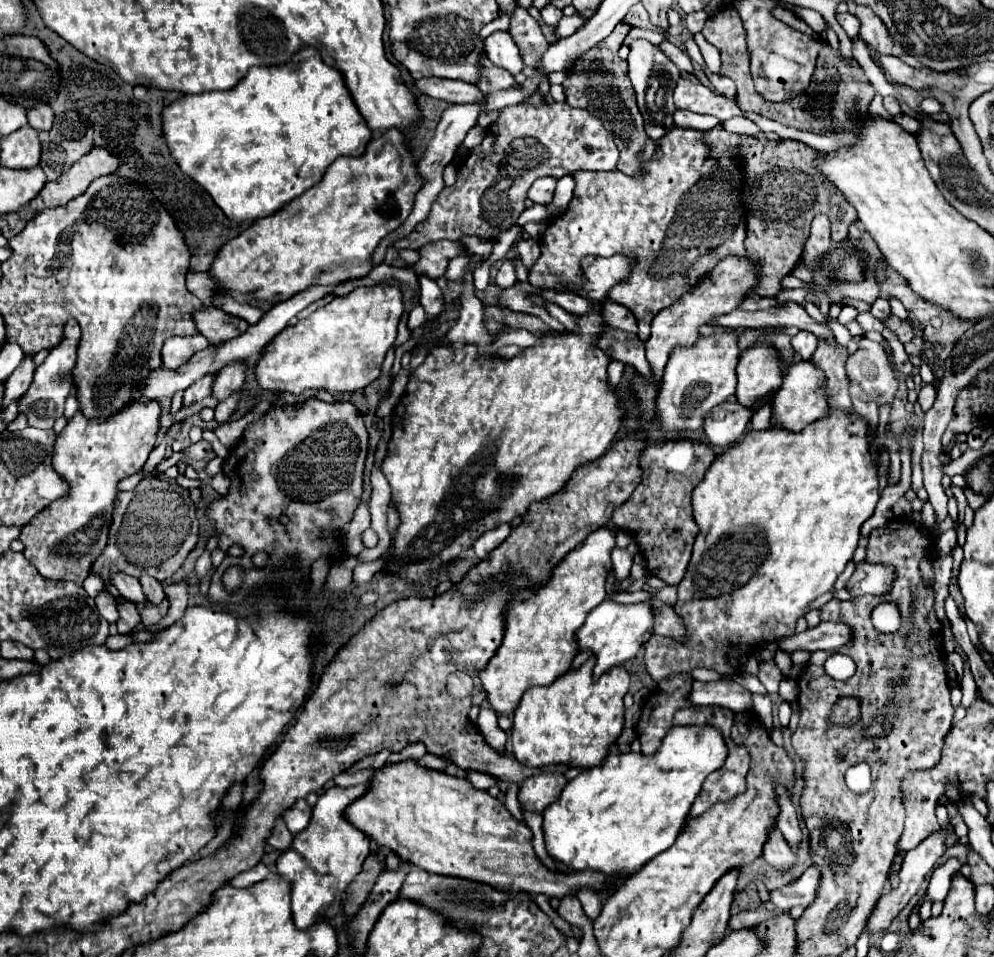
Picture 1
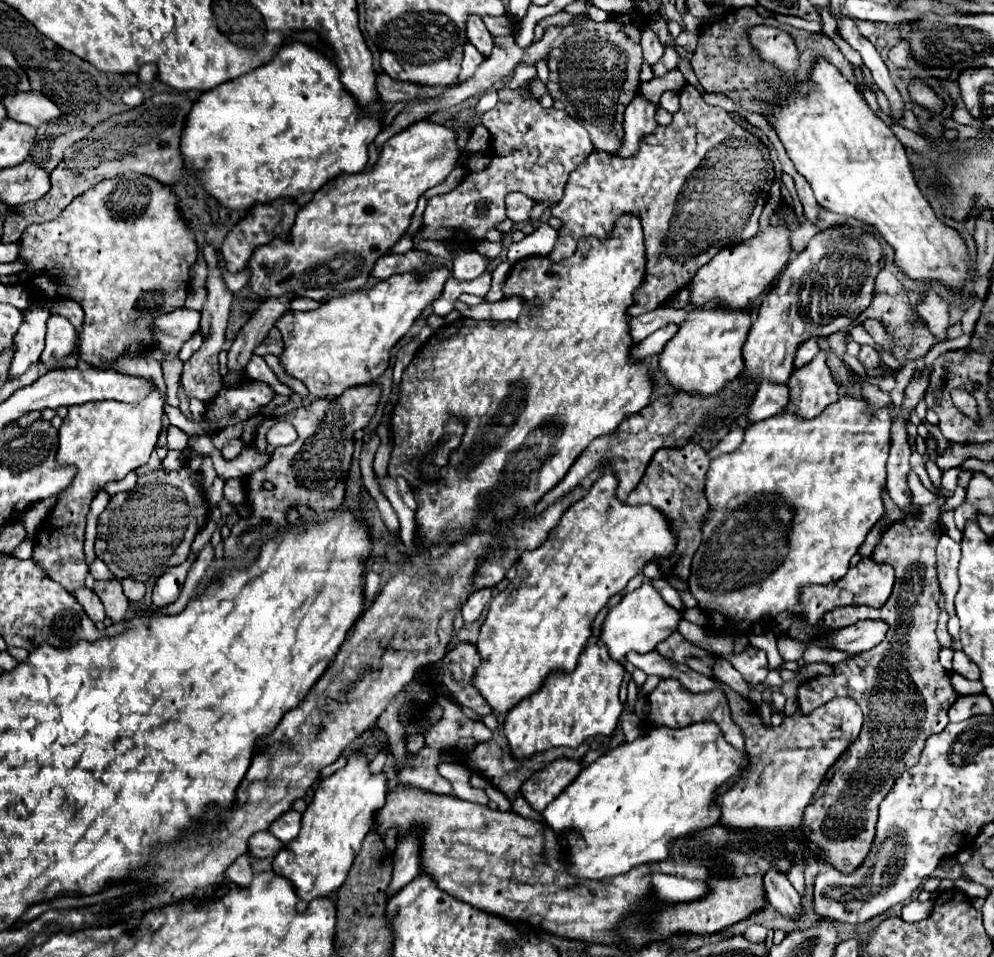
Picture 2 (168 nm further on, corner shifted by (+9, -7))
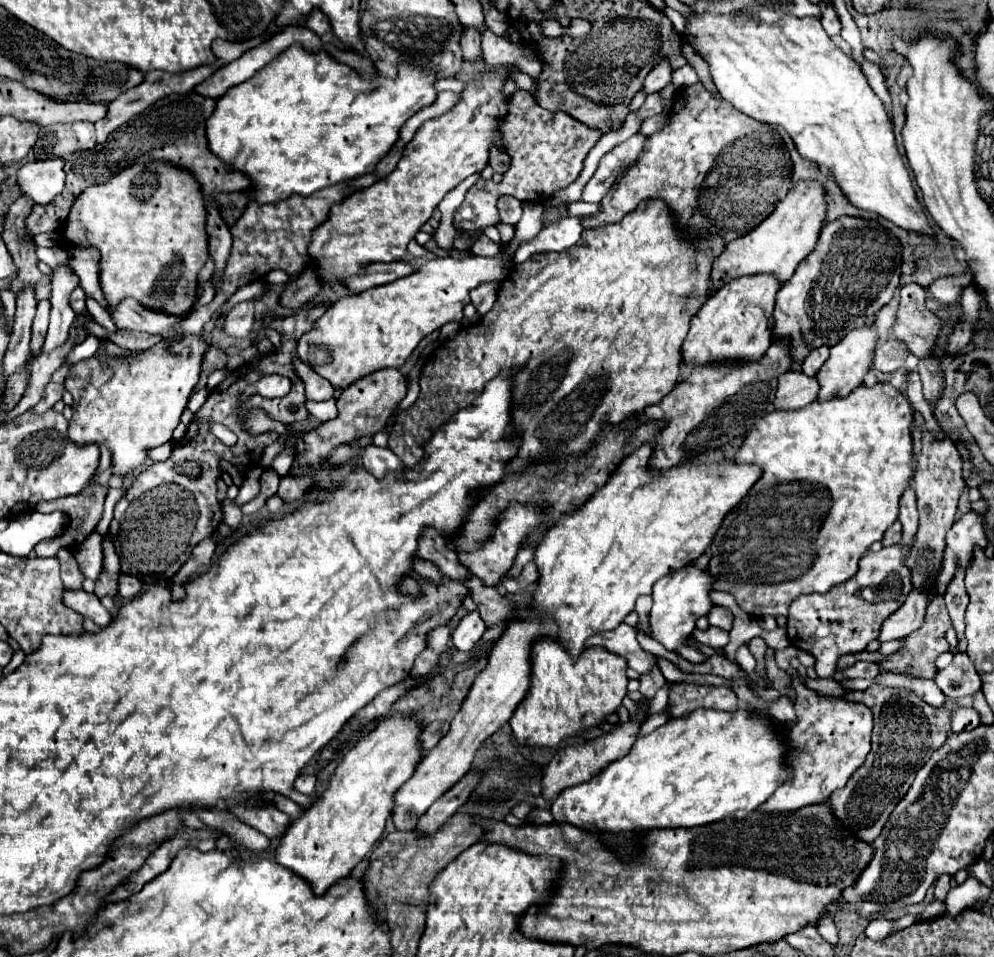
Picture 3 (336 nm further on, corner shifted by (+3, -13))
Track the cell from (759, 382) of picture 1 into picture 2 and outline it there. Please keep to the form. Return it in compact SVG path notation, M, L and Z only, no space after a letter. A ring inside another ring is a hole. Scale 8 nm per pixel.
M836 225L814 235L802 253L790 257L786 269L778 277L778 283L770 289L770 293L758 307L758 315L752 323L748 341L744 343L746 369L742 377L754 377L756 381L768 379L776 383L786 383L794 371L792 365L796 349L804 341L814 337L828 337L832 333L846 329L870 305L874 297L874 281L882 269L880 261L882 261L880 235L868 225L862 227Z

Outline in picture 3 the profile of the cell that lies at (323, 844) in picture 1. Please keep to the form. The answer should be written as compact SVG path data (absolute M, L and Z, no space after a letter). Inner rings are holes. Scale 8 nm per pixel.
M392 715L380 721L372 733L344 755L322 797L280 839L275 853L277 863L308 881L316 897L348 877L382 837L386 819L394 809L394 793L412 777L416 763L422 759L416 745L418 733L420 725L414 715Z

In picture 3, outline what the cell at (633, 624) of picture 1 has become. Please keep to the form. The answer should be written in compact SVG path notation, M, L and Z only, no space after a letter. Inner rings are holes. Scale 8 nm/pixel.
M686 565L682 571L674 571L668 577L662 577L652 589L652 609L648 623L648 637L660 641L668 651L676 651L692 635L694 623L698 617L708 615L712 603L708 593L712 589L712 579L708 571L700 571L692 565Z

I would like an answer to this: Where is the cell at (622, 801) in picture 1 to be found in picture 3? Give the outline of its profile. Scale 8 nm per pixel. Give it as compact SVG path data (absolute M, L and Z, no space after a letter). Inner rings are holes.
M740 679L734 681L734 693L738 695L736 713L698 709L688 717L670 719L654 733L638 737L626 757L610 763L592 781L564 789L550 807L554 821L594 831L602 843L608 843L608 849L614 851L614 855L626 861L638 861L642 859L642 837L652 829L690 829L722 819L746 817L790 777L790 771L786 771L788 767L782 763L786 749L778 735L784 725L796 719L796 715L788 697L780 697L776 703L768 705Z

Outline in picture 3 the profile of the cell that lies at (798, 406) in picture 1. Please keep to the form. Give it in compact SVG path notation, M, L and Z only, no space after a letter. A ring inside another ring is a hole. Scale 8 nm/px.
M860 327L860 329L854 329L850 335L846 335L846 339L842 339L842 343L836 343L834 347L830 347L830 357L816 375L816 379L820 383L818 401L844 399L846 395L850 395L854 391L854 387L858 387L862 383L864 375L870 371L870 365L872 365L876 339L878 339L878 335L876 335L874 327Z

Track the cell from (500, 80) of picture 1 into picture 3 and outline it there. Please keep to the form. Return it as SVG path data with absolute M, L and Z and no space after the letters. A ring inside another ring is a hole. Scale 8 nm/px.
M464 29L464 35L460 39L462 51L464 51L464 59L468 63L476 63L482 55L480 51L480 33L476 29Z

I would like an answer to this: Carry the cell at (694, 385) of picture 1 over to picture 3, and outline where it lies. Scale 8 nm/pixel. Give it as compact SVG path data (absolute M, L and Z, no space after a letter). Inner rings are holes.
M750 275L738 277L712 293L690 321L690 331L682 345L682 361L694 367L758 361L770 347L772 311L778 289L780 285L774 275Z

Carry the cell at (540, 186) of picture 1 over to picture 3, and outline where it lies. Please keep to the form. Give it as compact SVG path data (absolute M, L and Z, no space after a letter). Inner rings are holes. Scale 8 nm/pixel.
M500 197L498 199L498 211L500 211L500 221L508 225L516 225L518 219L522 217L522 201L514 197Z

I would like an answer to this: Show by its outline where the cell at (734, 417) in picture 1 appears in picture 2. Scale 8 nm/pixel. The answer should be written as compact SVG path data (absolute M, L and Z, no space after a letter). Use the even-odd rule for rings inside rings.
M766 379L758 387L754 403L748 411L748 419L762 421L762 419L768 419L772 415L778 415L784 411L788 401L790 401L788 385L778 385L778 383L772 383Z

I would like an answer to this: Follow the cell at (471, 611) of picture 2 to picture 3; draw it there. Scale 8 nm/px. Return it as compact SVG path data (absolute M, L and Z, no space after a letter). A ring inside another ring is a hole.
M472 611L466 617L462 617L458 627L454 629L452 643L460 651L470 651L474 647L474 643L484 635L484 631L486 631L486 623L478 615L478 611Z

